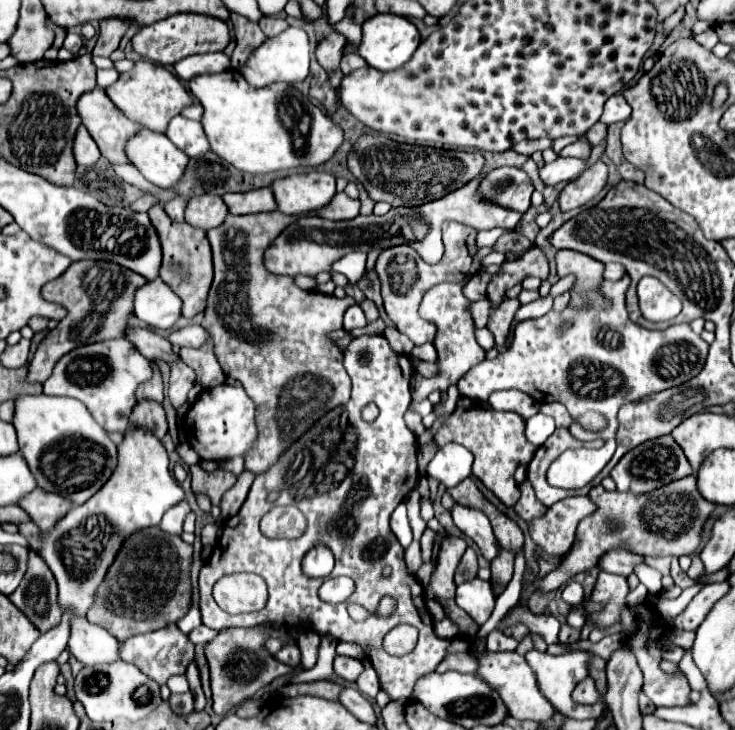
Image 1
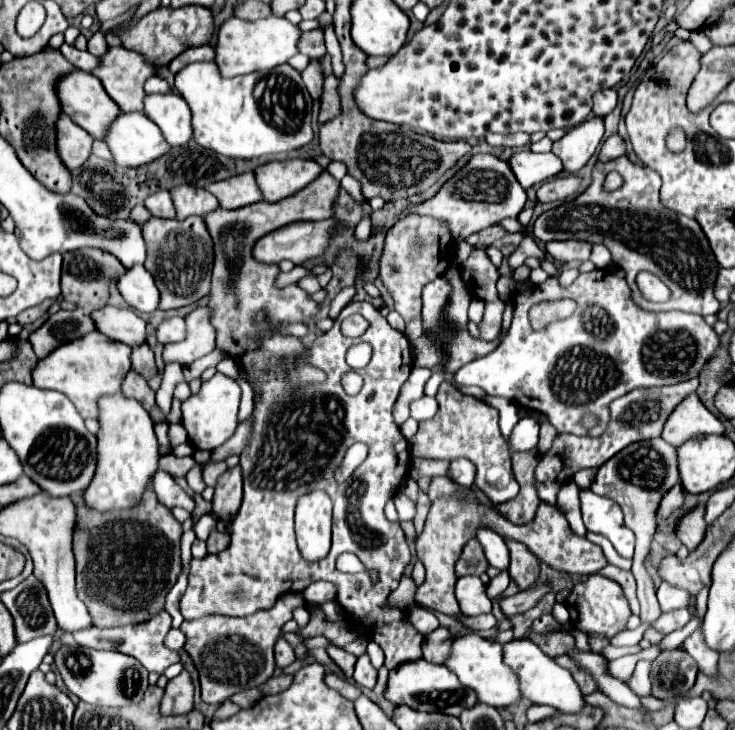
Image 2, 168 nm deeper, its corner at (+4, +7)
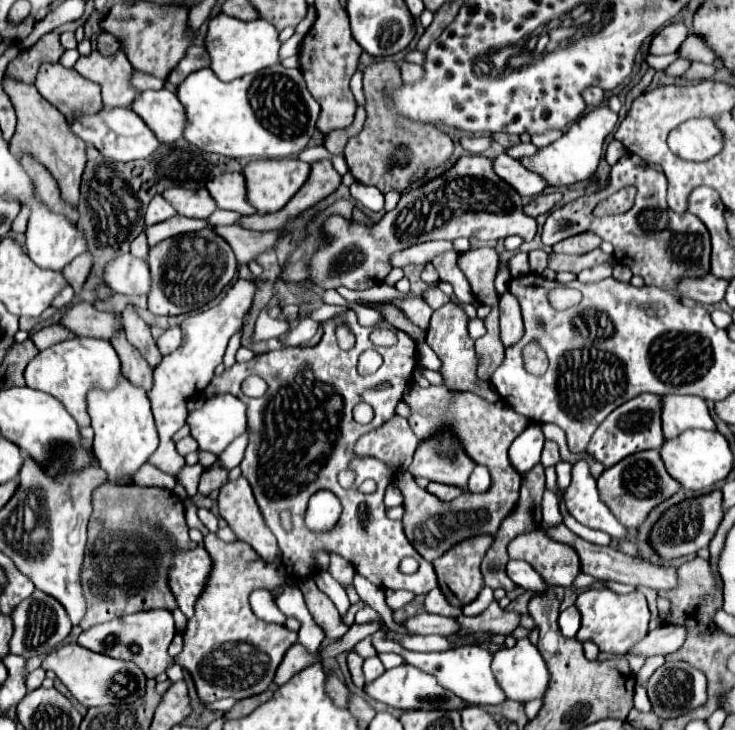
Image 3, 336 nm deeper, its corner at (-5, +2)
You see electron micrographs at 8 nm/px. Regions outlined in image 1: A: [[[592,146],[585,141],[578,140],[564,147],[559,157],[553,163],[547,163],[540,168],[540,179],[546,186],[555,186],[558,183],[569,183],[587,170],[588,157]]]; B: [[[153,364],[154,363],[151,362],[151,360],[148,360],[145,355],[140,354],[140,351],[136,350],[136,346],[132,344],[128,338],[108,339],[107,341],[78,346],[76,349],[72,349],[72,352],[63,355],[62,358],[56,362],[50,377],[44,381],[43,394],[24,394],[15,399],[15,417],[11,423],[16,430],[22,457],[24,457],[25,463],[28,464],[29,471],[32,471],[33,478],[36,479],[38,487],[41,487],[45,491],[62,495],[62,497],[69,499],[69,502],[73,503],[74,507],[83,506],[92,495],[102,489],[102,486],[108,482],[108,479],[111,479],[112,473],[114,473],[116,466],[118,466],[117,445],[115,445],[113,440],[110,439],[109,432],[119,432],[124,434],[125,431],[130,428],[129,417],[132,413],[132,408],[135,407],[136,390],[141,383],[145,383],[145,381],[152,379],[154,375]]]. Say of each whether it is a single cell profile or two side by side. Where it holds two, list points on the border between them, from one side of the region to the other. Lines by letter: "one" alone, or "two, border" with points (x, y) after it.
A: two, border (559, 156), (576, 156), (586, 160)
B: two, border (43, 394), (65, 395), (77, 398), (108, 432)

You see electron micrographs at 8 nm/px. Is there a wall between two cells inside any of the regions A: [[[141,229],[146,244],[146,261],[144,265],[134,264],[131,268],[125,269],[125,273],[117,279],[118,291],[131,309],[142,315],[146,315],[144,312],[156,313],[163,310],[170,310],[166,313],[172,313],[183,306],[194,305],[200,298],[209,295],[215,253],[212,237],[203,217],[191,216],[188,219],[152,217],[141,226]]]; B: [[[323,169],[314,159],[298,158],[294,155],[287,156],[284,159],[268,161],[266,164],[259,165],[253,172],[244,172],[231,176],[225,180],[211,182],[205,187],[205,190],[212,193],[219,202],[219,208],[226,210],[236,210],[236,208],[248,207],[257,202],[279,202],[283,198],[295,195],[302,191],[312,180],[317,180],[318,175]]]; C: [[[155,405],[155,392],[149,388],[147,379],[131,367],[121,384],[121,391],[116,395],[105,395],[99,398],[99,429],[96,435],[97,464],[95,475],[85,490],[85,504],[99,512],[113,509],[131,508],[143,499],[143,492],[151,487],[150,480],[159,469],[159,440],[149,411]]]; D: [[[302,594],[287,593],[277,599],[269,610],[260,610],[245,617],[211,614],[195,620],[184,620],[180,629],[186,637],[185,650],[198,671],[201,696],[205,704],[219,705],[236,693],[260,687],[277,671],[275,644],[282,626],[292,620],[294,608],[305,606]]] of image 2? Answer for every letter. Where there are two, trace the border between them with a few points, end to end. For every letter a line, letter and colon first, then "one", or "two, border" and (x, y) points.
A: two, border (143, 265), (153, 277), (159, 292), (158, 310)
B: two, border (253, 172), (255, 184), (262, 200)
C: two, border (120, 391), (128, 397), (135, 399), (148, 411)
D: one

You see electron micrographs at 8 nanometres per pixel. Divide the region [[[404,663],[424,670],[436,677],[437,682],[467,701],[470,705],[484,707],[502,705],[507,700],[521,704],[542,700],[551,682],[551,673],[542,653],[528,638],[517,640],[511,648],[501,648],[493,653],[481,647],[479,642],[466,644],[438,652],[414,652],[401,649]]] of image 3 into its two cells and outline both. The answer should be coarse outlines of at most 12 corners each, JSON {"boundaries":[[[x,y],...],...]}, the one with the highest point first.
{"boundaries":[[[528,638],[494,653],[507,700],[542,700],[551,673]],[[479,642],[438,652],[401,649],[470,705],[507,701],[494,653]]]}

